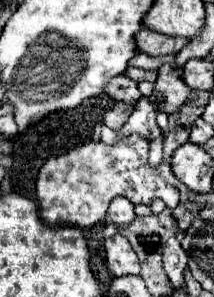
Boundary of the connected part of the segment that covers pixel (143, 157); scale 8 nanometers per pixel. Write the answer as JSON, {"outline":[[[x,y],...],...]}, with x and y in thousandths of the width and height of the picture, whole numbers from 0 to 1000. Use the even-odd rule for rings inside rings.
{"outline":[[[607,451],[523,485],[486,485],[467,471],[402,478],[402,485],[336,498],[327,512],[290,519],[290,525],[224,532],[168,606],[168,667],[178,667],[196,741],[234,761],[421,768],[421,761],[449,761],[467,741],[486,741],[486,721],[542,660],[579,660],[617,687],[682,687],[682,694],[701,694],[720,667],[748,667],[785,700],[822,700],[841,680],[841,646],[822,626],[804,626],[794,613],[748,599],[748,586],[720,559],[701,559],[692,498],[701,498],[701,478],[682,465],[664,465],[654,451]]]}

